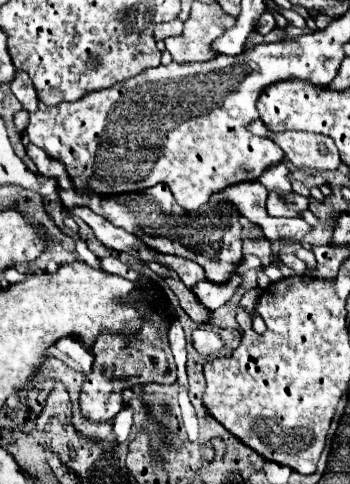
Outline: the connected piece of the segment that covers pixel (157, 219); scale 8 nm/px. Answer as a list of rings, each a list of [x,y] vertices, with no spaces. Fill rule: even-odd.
[[[28,144],[26,146],[30,158],[34,160],[38,172],[42,176],[58,178],[60,186],[60,200],[68,208],[76,206],[88,206],[96,214],[104,216],[114,226],[124,228],[126,232],[132,232],[138,240],[142,240],[146,246],[160,254],[174,254],[180,258],[188,258],[198,262],[206,270],[206,280],[212,282],[226,282],[230,274],[236,272],[236,266],[242,260],[242,224],[240,224],[240,212],[234,204],[228,200],[220,202],[208,202],[204,208],[196,212],[186,212],[172,196],[170,188],[164,184],[156,184],[152,188],[146,188],[142,192],[128,192],[128,194],[110,194],[100,196],[92,192],[88,186],[78,190],[68,176],[64,164],[60,160],[50,158],[42,148]]]

